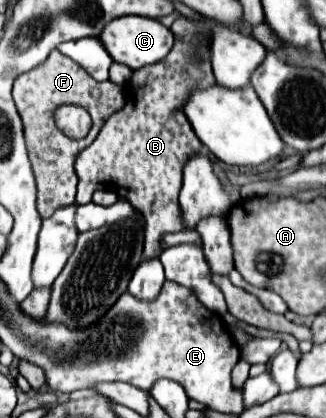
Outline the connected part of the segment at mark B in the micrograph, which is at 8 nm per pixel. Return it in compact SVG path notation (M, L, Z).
M176 18L170 26L176 42L168 56L168 60L162 60L160 64L144 66L136 70L130 78L128 86L128 100L122 110L114 112L100 128L98 138L80 152L76 158L76 174L78 174L78 194L76 202L86 204L92 202L92 194L96 190L108 190L118 194L120 198L128 200L136 210L142 212L146 220L146 242L144 242L144 258L152 260L162 254L162 236L170 232L182 232L186 230L186 224L182 220L182 208L178 202L178 192L182 188L182 168L188 156L202 150L202 142L194 134L186 114L184 104L192 96L194 90L206 90L216 84L214 72L212 72L212 60L210 60L210 46L212 46L212 30L218 22L202 18L198 22L192 22L190 18Z

